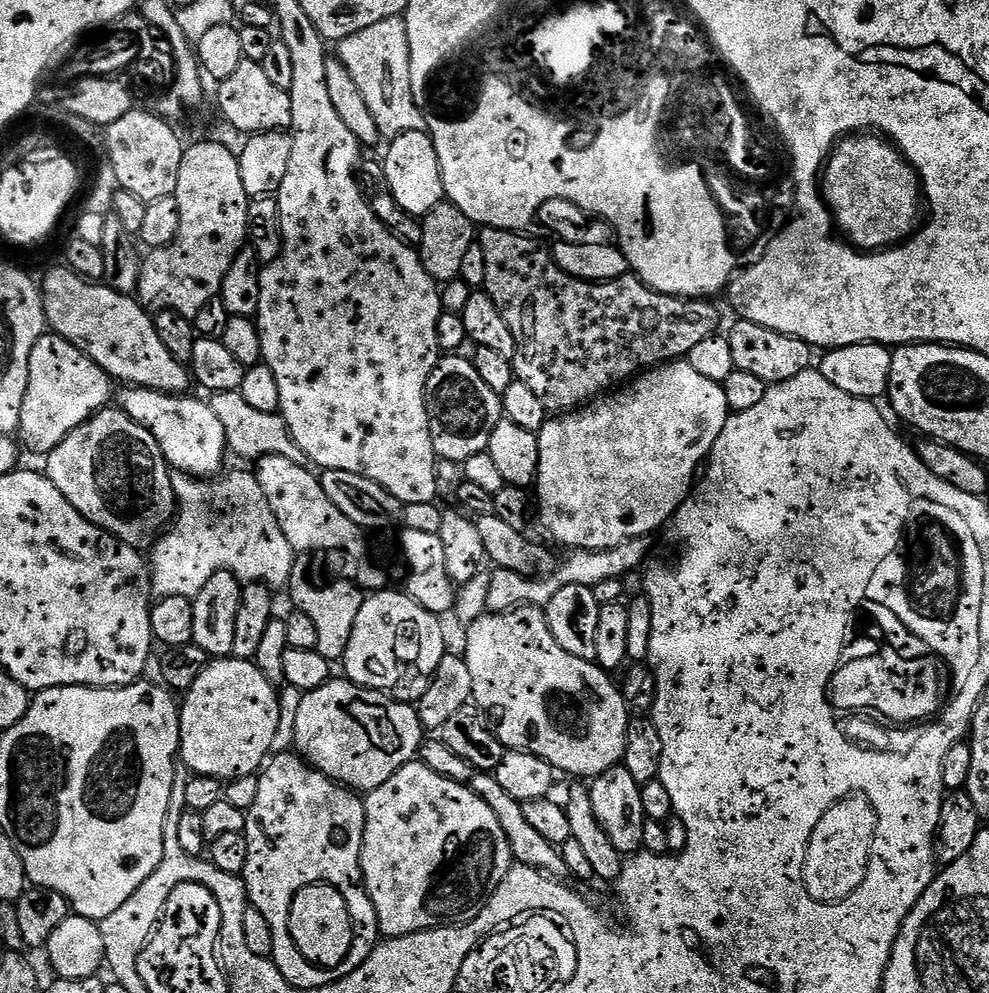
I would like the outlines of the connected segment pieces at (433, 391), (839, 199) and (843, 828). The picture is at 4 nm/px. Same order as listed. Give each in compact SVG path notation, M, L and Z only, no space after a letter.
M464 354L445 355L437 364L426 386L426 406L430 438L441 461L463 462L474 458L474 454L487 452L490 434L494 434L494 426L502 418L502 397L482 382L471 359Z
M853 134L833 147L822 173L822 195L843 239L865 253L887 250L909 239L922 220L922 185L915 168L895 144L876 134Z
M853 794L822 816L811 835L804 863L804 885L820 904L838 904L856 892L868 873L870 838L876 834L876 814L865 796Z

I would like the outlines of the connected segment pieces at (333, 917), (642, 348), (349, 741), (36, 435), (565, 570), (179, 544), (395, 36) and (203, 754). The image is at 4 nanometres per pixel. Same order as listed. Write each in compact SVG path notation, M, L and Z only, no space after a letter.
M328 884L303 887L291 902L290 934L299 952L310 963L320 968L340 965L353 945L353 922L341 892Z
M484 228L479 233L478 243L482 246L482 254L486 254L486 282L483 291L487 292L489 298L498 306L502 318L506 318L506 326L516 339L516 357L514 367L516 370L516 379L521 380L538 398L542 398L542 406L546 406L549 413L563 414L569 410L575 410L605 394L611 393L617 386L631 381L637 374L649 369L659 368L661 364L671 364L673 360L683 360L706 338L717 335L720 324L720 312L715 308L715 303L707 299L686 300L678 296L667 296L658 290L654 290L648 284L641 282L639 276L627 274L616 280L596 283L594 281L579 280L578 277L572 277L570 274L563 272L556 265L555 258L547 247L545 249L540 244L535 244L528 237L528 234L519 232L508 232L505 228Z
M333 678L327 684L318 686L318 690L301 695L294 734L295 751L303 759L323 776L329 776L337 784L360 794L374 791L378 786L382 786L382 782L386 782L386 778L402 770L402 766L413 763L417 759L420 745L426 739L426 729L420 725L416 709L411 703L394 700L383 692L364 688L347 678Z
M46 334L34 342L34 350L30 350L30 374L26 386L26 398L22 402L20 415L19 439L32 452L47 454L53 452L64 439L78 426L82 426L96 412L109 407L112 396L113 381L82 350L78 350L70 342L55 334Z
M647 539L627 540L613 548L607 548L601 552L581 552L573 551L572 556L564 565L557 567L553 578L533 578L514 574L514 570L502 570L493 567L492 577L488 580L488 589L484 592L485 609L488 612L511 612L513 608L521 606L547 606L550 598L562 590L564 584L581 584L590 589L595 589L596 584L604 584L607 580L616 580L619 576L624 576L627 572L632 572L648 556Z
M173 471L172 489L176 495L174 519L150 555L153 597L195 598L219 572L234 574L241 582L287 589L298 556L286 542L286 534L282 534L282 526L278 526L278 518L274 518L274 510L270 510L270 502L266 502L266 494L262 494L262 486L251 471L219 478L197 478Z
M401 17L386 18L374 26L366 26L366 30L358 30L358 34L350 34L339 41L338 48L338 59L350 70L350 78L354 78L358 90L362 90L362 98L366 98L366 106L370 106L374 122L378 122L381 137L428 132L428 117L416 105L410 90L410 46Z
M212 658L209 659L206 670L202 670L202 674L198 674L197 681L194 686L190 686L190 690L183 693L182 703L179 705L180 710L180 751L179 759L189 768L189 773L197 776L209 776L221 782L237 780L243 776L257 775L263 769L266 761L269 759L272 747L274 746L274 733L278 730L278 718L280 717L280 698L278 695L277 685L272 684L266 678L266 674L262 674L262 670L258 670L258 666L251 660L238 660L235 658Z

